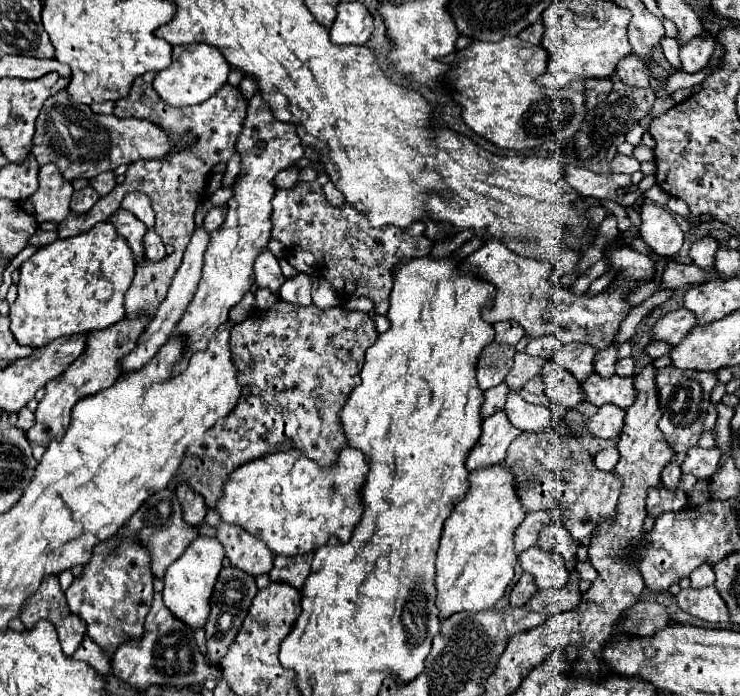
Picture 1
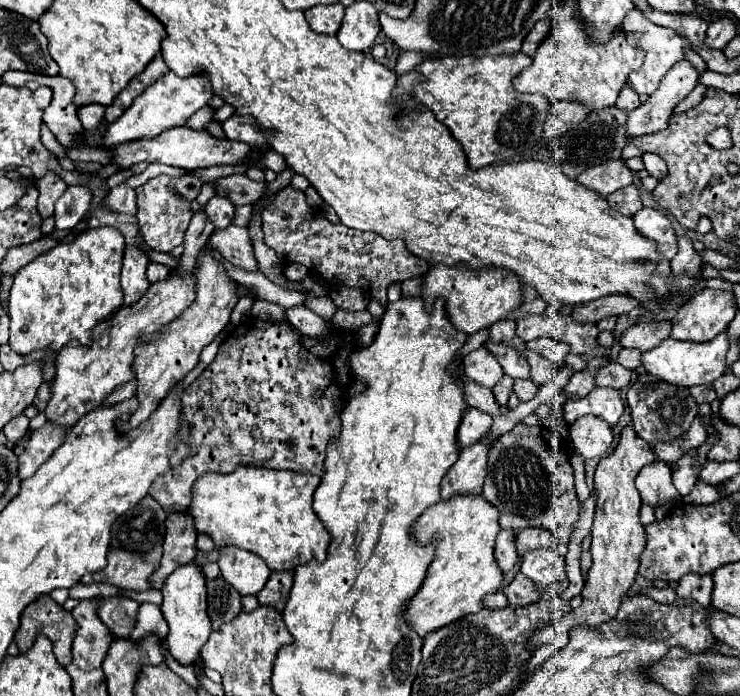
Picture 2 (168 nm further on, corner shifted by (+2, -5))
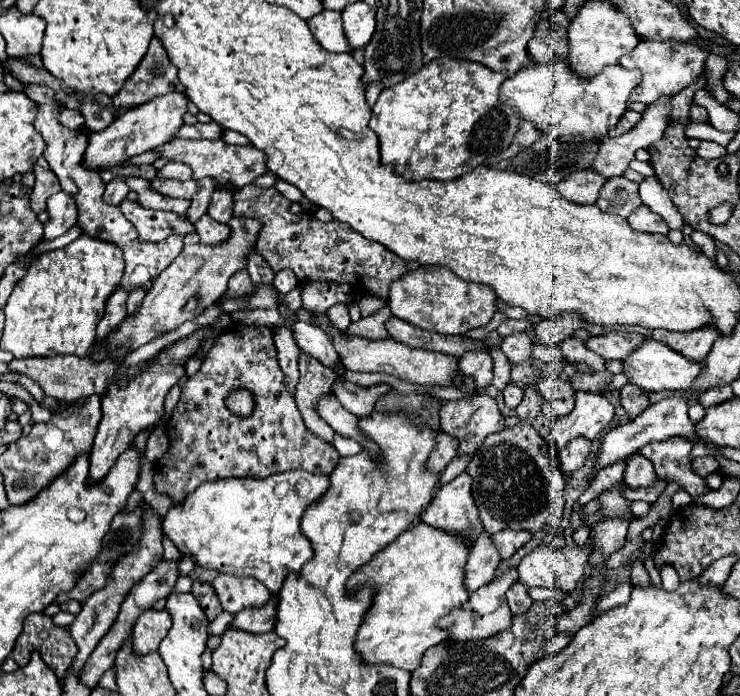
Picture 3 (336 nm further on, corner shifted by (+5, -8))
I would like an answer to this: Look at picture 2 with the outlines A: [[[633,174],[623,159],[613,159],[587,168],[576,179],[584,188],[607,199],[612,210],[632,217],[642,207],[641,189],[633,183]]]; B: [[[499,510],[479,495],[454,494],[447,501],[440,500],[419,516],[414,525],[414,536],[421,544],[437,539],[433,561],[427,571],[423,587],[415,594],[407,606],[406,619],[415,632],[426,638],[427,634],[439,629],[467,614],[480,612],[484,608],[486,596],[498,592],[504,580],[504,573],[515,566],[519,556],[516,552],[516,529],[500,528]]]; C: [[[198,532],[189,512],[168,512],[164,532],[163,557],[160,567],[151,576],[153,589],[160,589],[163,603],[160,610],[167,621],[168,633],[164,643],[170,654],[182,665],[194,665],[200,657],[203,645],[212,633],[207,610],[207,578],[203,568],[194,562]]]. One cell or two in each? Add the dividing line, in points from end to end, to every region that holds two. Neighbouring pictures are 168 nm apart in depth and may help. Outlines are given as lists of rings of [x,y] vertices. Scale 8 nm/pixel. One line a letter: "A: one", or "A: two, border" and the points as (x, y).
A: two, border (632, 183), (616, 189), (607, 198)
B: two, border (501, 529), (496, 536), (494, 555), (497, 566), (504, 572)
C: two, border (193, 561), (184, 563), (176, 568), (162, 582), (160, 588)

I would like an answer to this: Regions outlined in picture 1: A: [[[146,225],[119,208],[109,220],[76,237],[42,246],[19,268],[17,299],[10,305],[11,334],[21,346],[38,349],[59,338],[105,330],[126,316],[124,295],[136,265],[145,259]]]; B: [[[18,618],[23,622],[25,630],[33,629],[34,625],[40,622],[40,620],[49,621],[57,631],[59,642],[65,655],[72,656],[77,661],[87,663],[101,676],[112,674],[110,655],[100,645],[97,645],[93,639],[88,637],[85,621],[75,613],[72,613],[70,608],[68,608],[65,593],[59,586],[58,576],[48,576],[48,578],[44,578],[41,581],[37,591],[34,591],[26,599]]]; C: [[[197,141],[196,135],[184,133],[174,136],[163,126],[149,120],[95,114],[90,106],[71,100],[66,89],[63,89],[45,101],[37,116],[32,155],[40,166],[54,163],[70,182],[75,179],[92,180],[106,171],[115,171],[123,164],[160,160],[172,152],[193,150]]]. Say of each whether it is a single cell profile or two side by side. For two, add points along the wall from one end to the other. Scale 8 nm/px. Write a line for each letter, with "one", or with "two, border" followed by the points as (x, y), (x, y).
A: two, border (107, 221), (113, 225), (116, 232), (129, 247), (133, 261), (136, 264)
B: two, border (85, 633), (79, 644), (72, 655)
C: one

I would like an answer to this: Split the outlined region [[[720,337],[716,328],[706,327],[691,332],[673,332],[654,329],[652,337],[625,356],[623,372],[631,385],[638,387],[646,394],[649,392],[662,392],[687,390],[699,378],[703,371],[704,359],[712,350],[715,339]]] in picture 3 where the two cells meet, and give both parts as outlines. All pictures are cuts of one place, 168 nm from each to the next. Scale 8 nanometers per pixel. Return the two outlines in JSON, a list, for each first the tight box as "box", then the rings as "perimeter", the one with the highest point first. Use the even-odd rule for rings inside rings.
[{"box":[651,327,720,362],"perimeter":[[[706,327],[684,333],[654,329],[651,338],[664,343],[672,351],[684,355],[686,359],[704,362],[717,337],[720,337],[720,334],[716,328]]]},{"box":[623,338,703,394],"perimeter":[[[653,338],[644,339],[644,342],[633,349],[629,355],[625,356],[623,363],[623,372],[631,385],[638,387],[646,394],[649,392],[662,392],[687,390],[699,378],[703,371],[703,362],[693,362],[684,358],[684,355],[676,351],[672,351],[664,343],[656,341]]]}]

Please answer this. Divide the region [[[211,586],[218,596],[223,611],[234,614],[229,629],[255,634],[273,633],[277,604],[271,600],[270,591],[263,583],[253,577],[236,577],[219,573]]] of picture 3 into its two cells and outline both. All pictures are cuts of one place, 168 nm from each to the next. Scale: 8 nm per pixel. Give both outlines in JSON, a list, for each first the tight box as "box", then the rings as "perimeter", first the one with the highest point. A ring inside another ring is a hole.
[{"box":[212,573,271,614],"perimeter":[[[219,573],[212,588],[223,611],[236,614],[247,608],[260,608],[271,601],[271,594],[263,583],[253,577],[236,577]]]},{"box":[229,600,277,633],"perimeter":[[[271,600],[260,608],[247,608],[234,614],[229,629],[247,633],[273,633],[275,628],[277,604]]]}]

